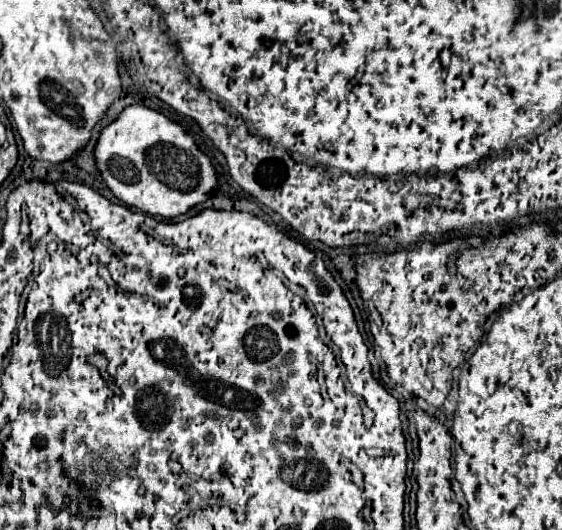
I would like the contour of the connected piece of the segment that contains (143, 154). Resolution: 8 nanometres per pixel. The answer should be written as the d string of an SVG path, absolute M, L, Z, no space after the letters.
M140 104L128 106L100 132L94 154L112 194L126 206L152 216L178 218L192 206L204 204L218 188L212 160L196 146L194 138L178 122Z

